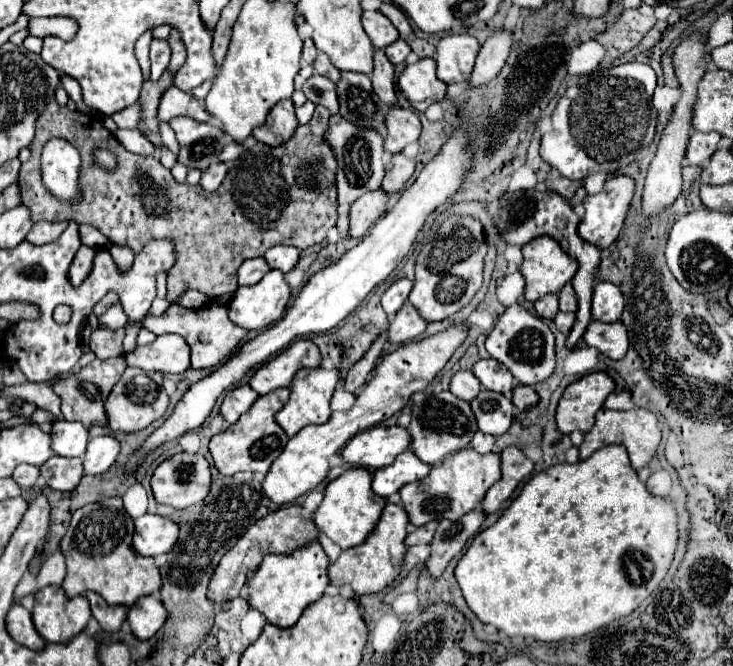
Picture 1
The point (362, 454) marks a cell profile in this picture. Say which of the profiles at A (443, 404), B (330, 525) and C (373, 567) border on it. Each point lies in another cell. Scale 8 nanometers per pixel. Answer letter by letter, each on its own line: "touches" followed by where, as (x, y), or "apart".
A: touches (410, 436)
B: touches (363, 466)
C: apart

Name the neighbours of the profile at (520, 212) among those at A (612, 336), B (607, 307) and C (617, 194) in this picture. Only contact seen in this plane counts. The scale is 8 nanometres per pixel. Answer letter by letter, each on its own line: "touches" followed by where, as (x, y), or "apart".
A: touches (584, 331)
B: touches (591, 299)
C: touches (583, 238)

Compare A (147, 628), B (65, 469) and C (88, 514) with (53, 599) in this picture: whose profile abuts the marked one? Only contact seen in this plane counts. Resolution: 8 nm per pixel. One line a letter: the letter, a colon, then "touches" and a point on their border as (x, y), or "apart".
A: apart
B: apart
C: touches (68, 595)

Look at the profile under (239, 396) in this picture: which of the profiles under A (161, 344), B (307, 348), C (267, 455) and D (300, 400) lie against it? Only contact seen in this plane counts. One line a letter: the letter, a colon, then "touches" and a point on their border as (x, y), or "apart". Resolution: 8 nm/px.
A: apart
B: touches (253, 389)
C: touches (245, 412)
D: apart

